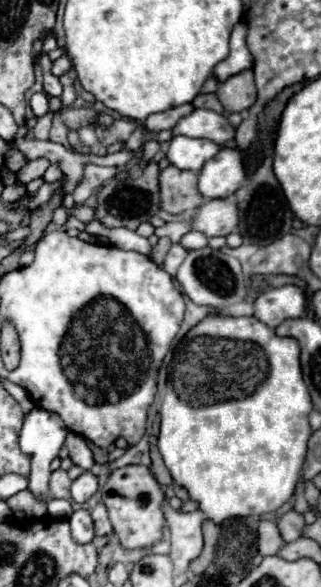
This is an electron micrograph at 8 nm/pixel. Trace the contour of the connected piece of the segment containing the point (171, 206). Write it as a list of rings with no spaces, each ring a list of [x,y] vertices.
[[[168,165],[160,173],[160,201],[162,209],[172,215],[198,209],[204,201],[198,191],[198,173]]]

